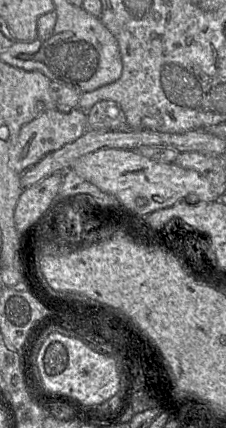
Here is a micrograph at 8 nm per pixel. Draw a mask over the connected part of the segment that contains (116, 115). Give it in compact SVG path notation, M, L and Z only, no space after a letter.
M113 100L98 101L88 112L88 128L94 131L116 131L127 128L125 114Z

